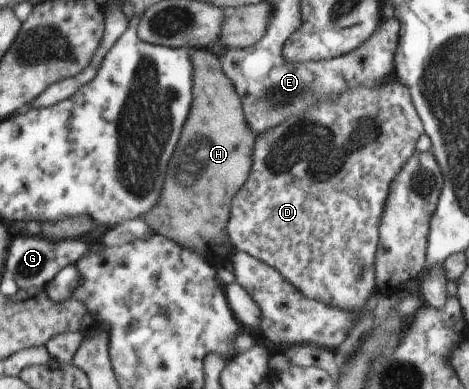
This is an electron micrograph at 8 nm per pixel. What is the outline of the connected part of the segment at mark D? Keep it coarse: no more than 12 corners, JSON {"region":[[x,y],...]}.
{"region":[[355,86],[255,136],[227,244],[375,316],[408,87]]}

